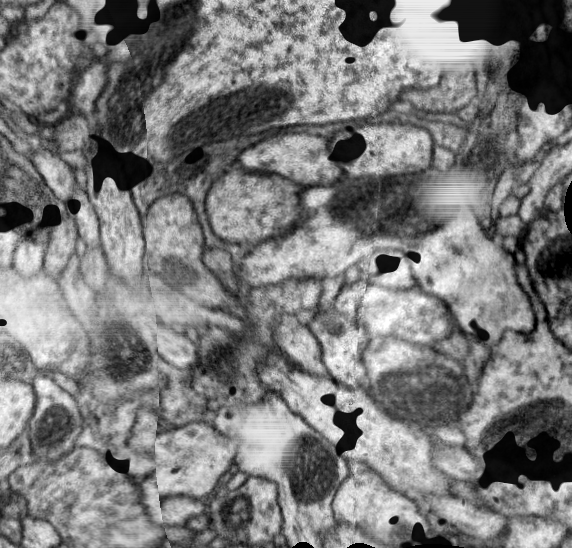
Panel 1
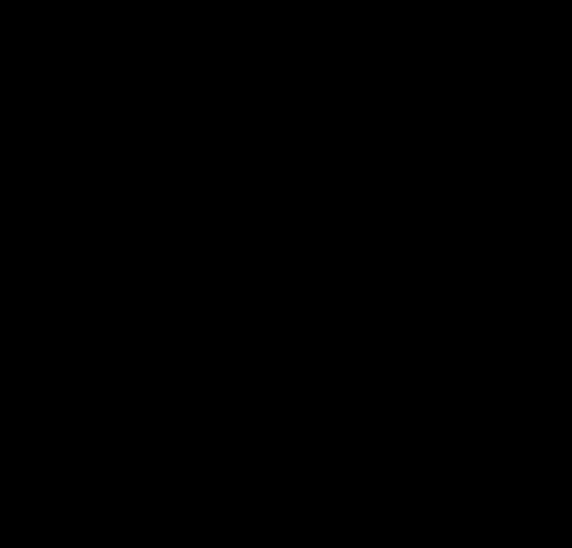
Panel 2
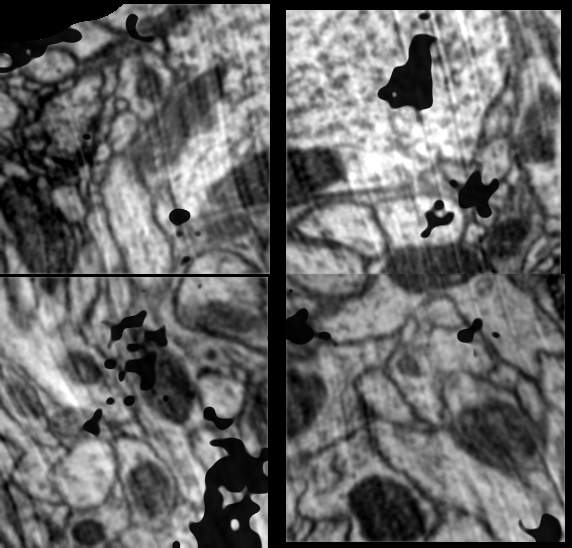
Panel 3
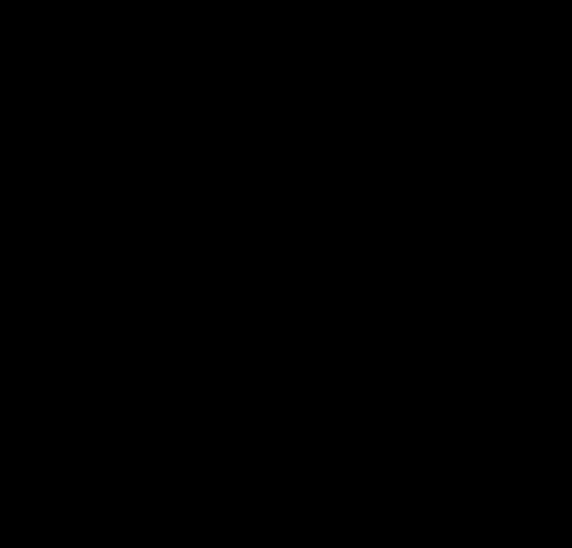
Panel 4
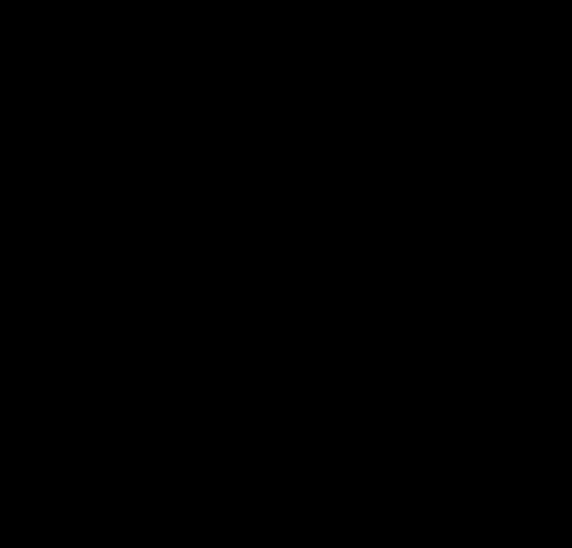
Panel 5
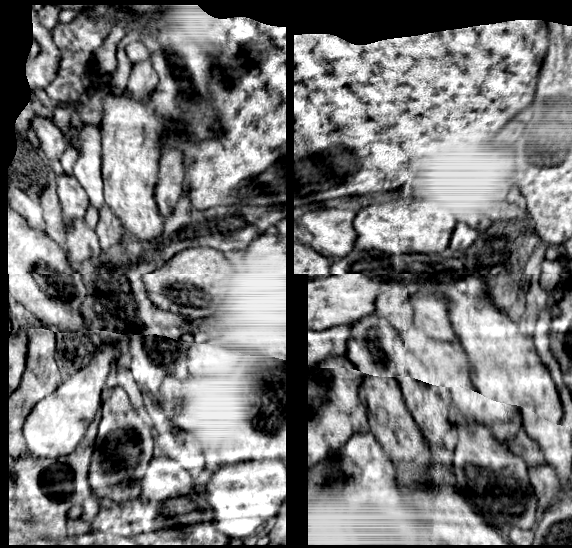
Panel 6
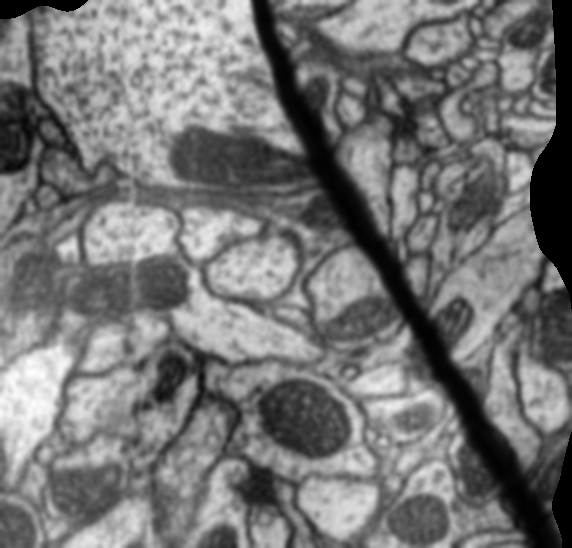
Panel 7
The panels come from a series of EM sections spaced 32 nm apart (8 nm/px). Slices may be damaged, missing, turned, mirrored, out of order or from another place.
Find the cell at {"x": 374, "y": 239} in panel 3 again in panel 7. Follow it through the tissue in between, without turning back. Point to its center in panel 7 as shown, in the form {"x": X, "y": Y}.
{"x": 206, "y": 230}

